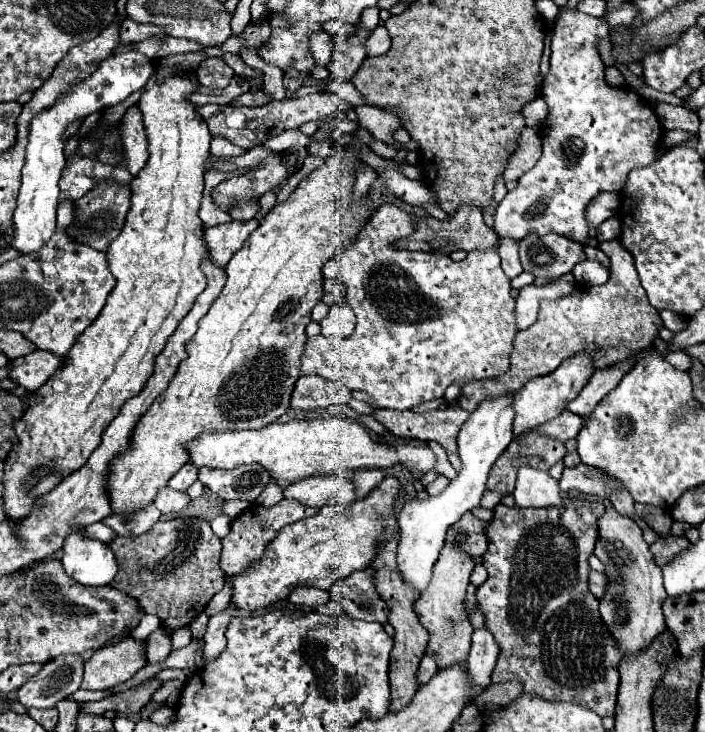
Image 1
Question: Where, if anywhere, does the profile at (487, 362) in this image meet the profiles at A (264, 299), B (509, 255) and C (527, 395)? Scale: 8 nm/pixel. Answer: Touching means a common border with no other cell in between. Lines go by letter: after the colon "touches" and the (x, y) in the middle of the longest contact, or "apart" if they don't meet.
A: touches (358, 233)
B: touches (501, 266)
C: apart

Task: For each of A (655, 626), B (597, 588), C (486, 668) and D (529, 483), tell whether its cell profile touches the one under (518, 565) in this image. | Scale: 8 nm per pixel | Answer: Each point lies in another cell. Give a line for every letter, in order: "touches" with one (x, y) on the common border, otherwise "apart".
A: touches (608, 630)
B: touches (589, 588)
C: touches (498, 646)
D: touches (541, 506)

